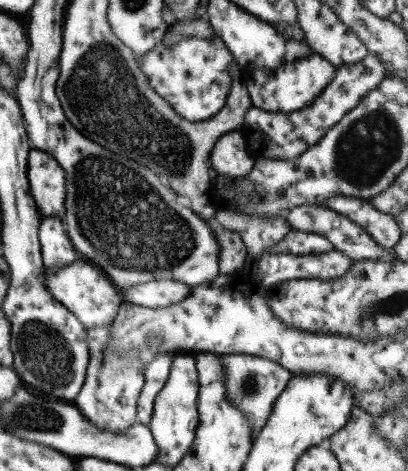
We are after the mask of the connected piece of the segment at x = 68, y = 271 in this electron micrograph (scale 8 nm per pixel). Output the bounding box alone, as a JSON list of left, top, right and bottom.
[42,259,121,329]

